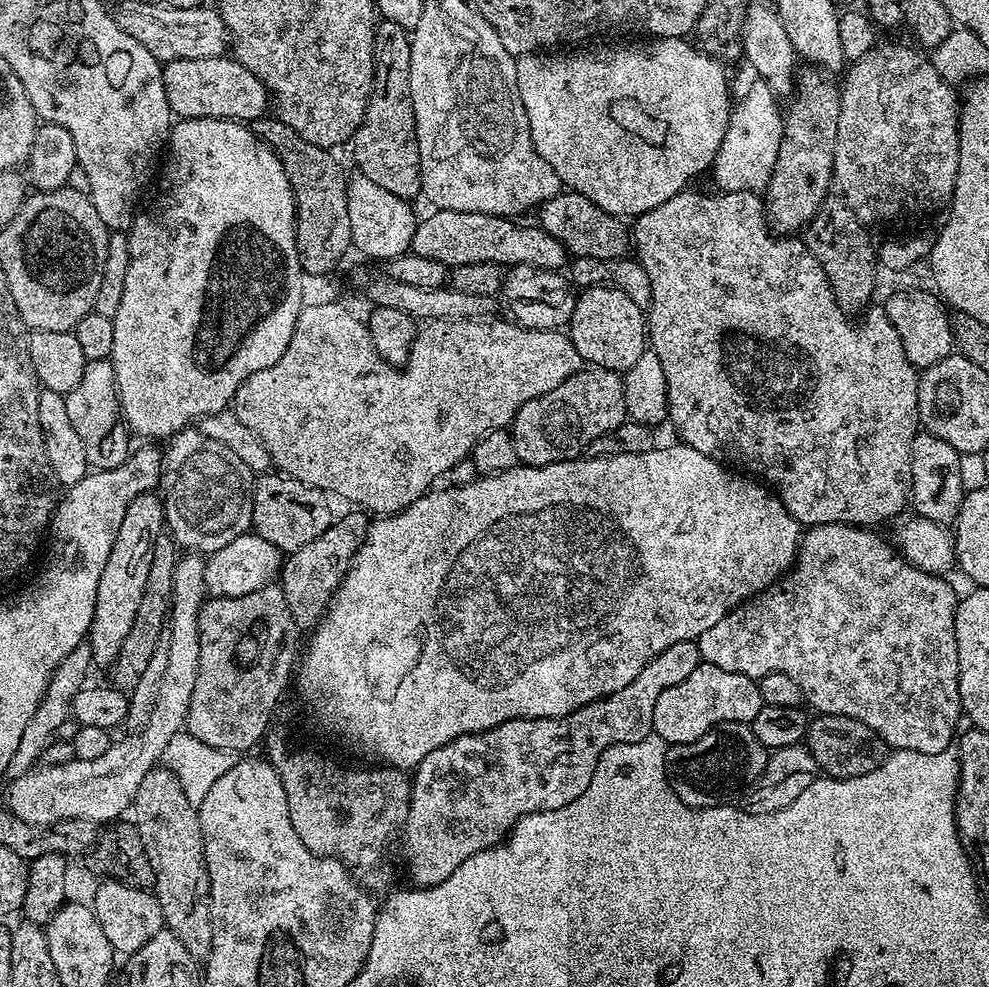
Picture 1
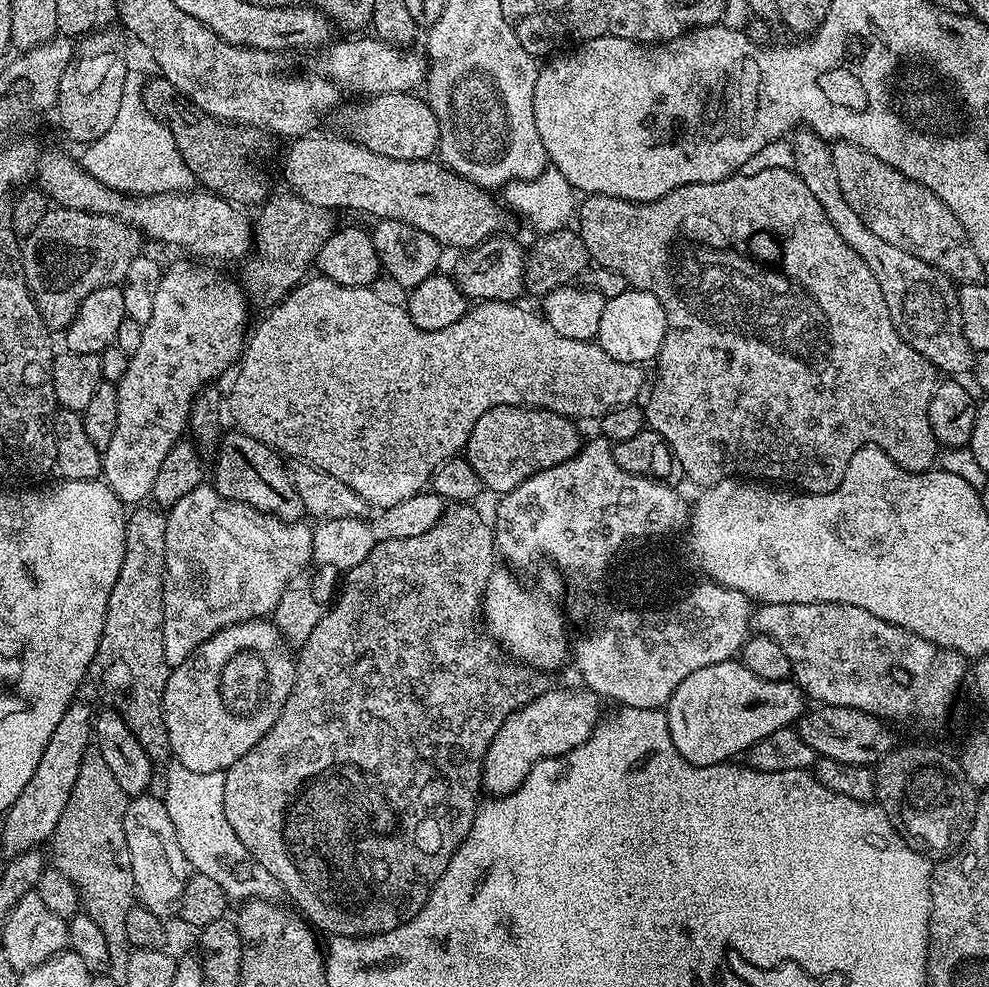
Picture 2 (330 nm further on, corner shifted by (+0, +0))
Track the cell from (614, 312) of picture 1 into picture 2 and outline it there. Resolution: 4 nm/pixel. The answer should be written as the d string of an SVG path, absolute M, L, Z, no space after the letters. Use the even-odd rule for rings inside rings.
M629 287L628 291L618 294L618 298L604 301L595 343L606 350L610 358L618 358L618 362L644 366L647 360L648 363L655 361L667 329L666 310L662 310L662 302L641 288Z

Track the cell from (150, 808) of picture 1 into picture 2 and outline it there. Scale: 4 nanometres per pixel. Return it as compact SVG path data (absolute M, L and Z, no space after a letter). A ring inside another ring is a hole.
M140 506L127 517L124 539L124 561L118 570L118 578L110 590L106 606L106 618L98 642L98 650L88 668L87 679L96 687L96 696L103 707L112 708L130 726L134 738L146 750L154 762L167 761L172 756L170 734L164 721L164 691L170 671L166 654L162 650L164 629L164 559L166 558L167 515L159 507Z

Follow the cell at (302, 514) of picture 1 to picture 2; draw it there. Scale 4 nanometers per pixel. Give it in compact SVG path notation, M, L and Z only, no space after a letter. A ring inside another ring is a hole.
M239 430L225 431L215 449L216 465L210 468L210 484L222 498L242 502L259 512L270 514L279 520L294 522L303 521L306 513L302 506L302 497L294 490L288 468L281 453L270 446L250 438L250 434Z

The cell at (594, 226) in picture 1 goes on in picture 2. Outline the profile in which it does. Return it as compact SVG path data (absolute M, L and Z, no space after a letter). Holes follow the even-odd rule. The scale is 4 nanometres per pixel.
M320 134L295 137L289 143L292 145L284 152L284 180L292 187L291 195L300 197L307 204L329 210L353 208L354 211L365 212L376 220L406 222L422 230L422 234L430 234L430 238L434 238L445 249L477 248L483 240L490 240L505 231L505 209L501 201L497 197L496 201L491 191L471 184L464 176L459 176L451 168L444 167L443 163L432 158L427 160L386 158L382 154L374 154L374 150L370 150L364 144L353 144L351 140L340 134L316 135Z

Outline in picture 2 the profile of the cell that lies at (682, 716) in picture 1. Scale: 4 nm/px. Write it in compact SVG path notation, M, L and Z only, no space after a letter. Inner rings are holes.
M733 658L714 666L702 666L702 670L694 670L694 674L690 674L690 678L686 678L686 682L674 690L667 702L666 711L670 738L678 754L682 754L682 758L691 764L710 766L731 761L739 752L740 755L747 753L759 740L766 738L766 734L774 734L774 730L793 727L806 711L806 697L795 680L758 678L758 674L746 670L739 659Z

